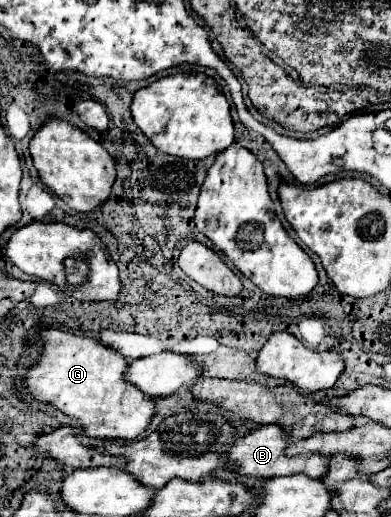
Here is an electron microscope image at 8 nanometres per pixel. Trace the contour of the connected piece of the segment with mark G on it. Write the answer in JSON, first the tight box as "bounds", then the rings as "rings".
{"bounds":[23,328,155,440],"rings":[[[55,328],[43,330],[39,338],[43,352],[23,376],[25,388],[37,402],[75,418],[89,438],[135,440],[147,428],[155,408],[153,400],[143,398],[143,392],[123,380],[129,362],[121,354],[103,346],[97,338],[75,336]]]}

